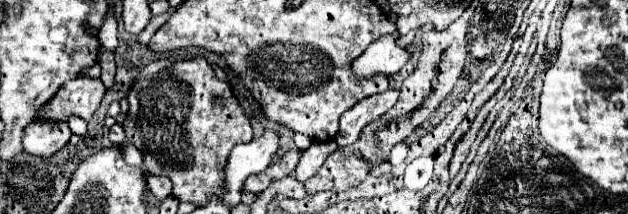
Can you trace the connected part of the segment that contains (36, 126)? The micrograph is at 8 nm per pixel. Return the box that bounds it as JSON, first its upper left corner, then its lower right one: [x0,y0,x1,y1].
[23,121,71,159]

